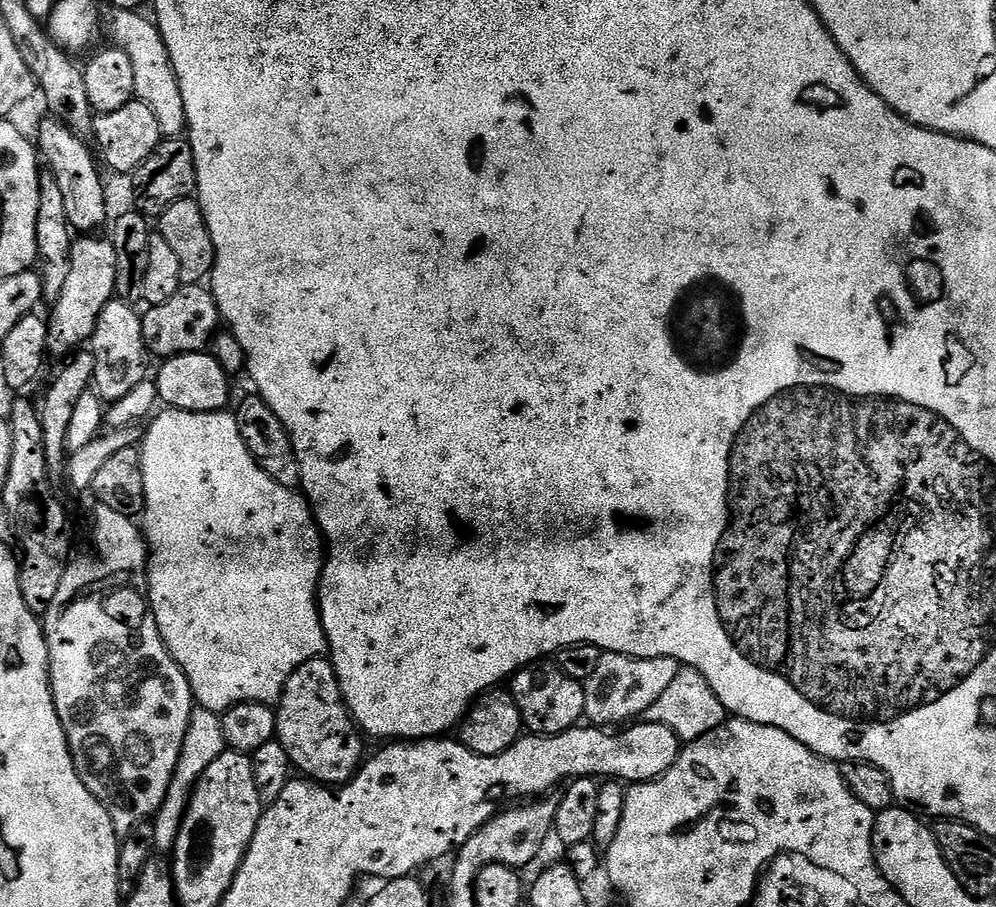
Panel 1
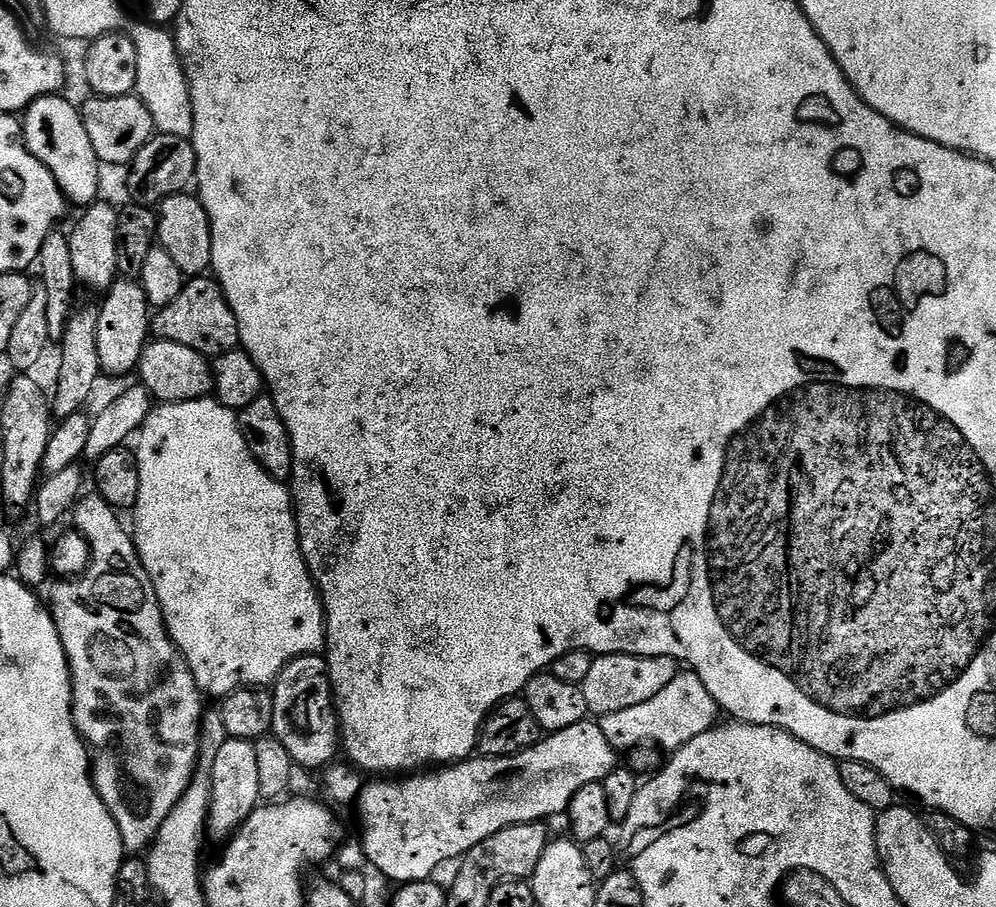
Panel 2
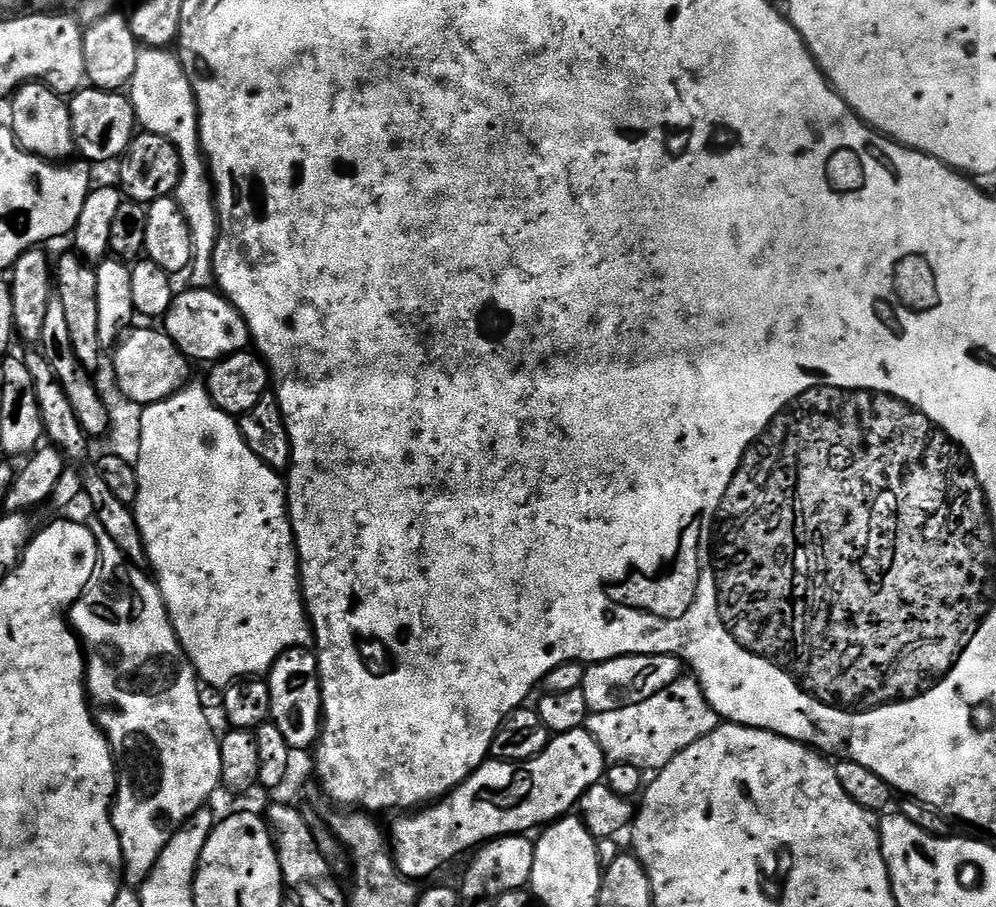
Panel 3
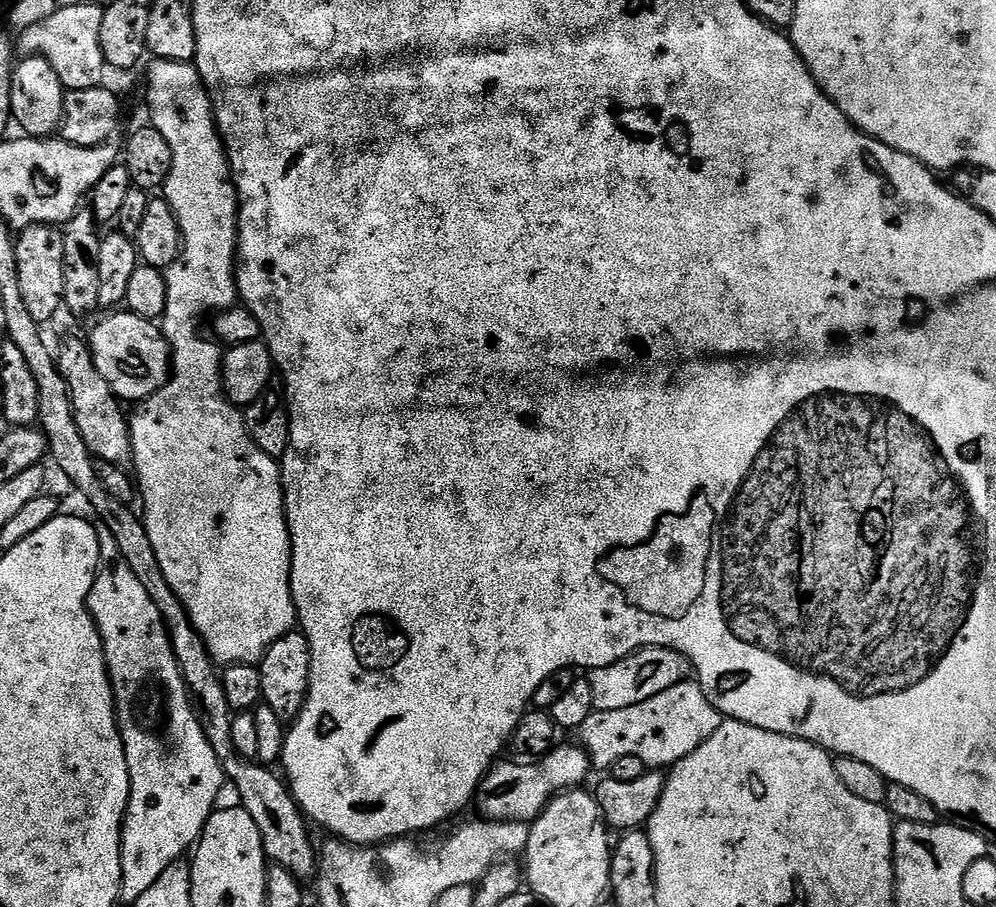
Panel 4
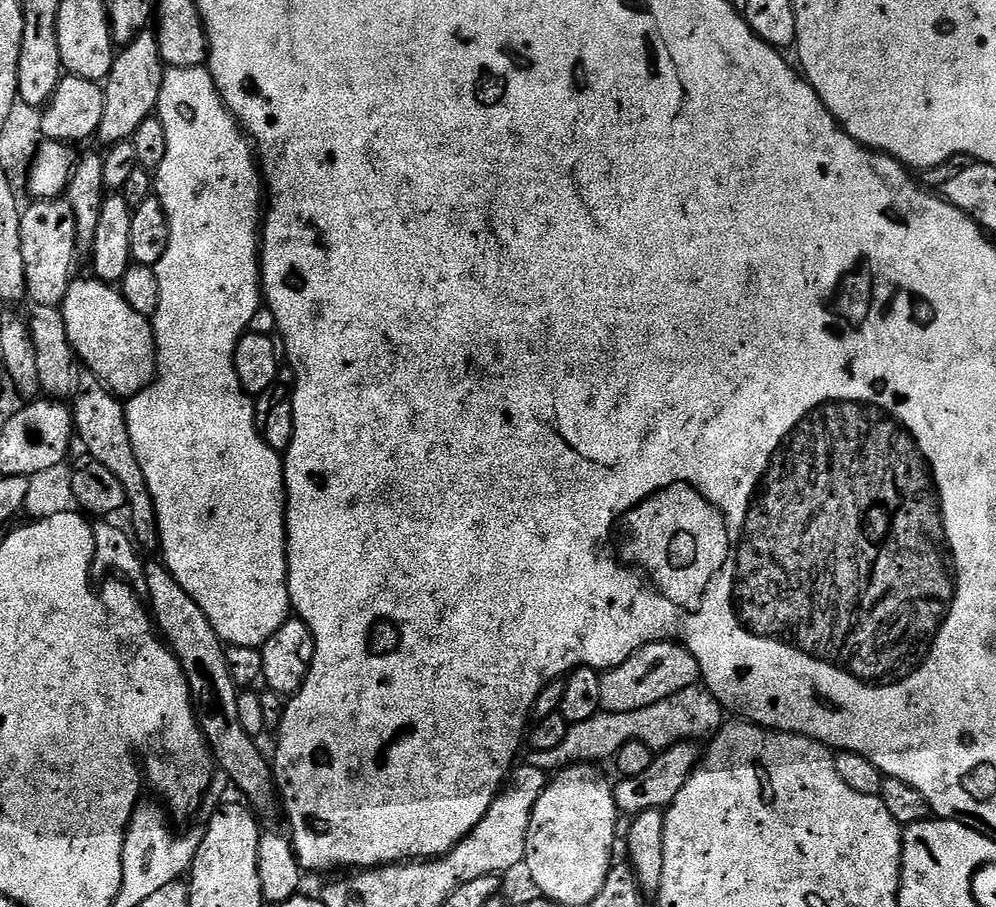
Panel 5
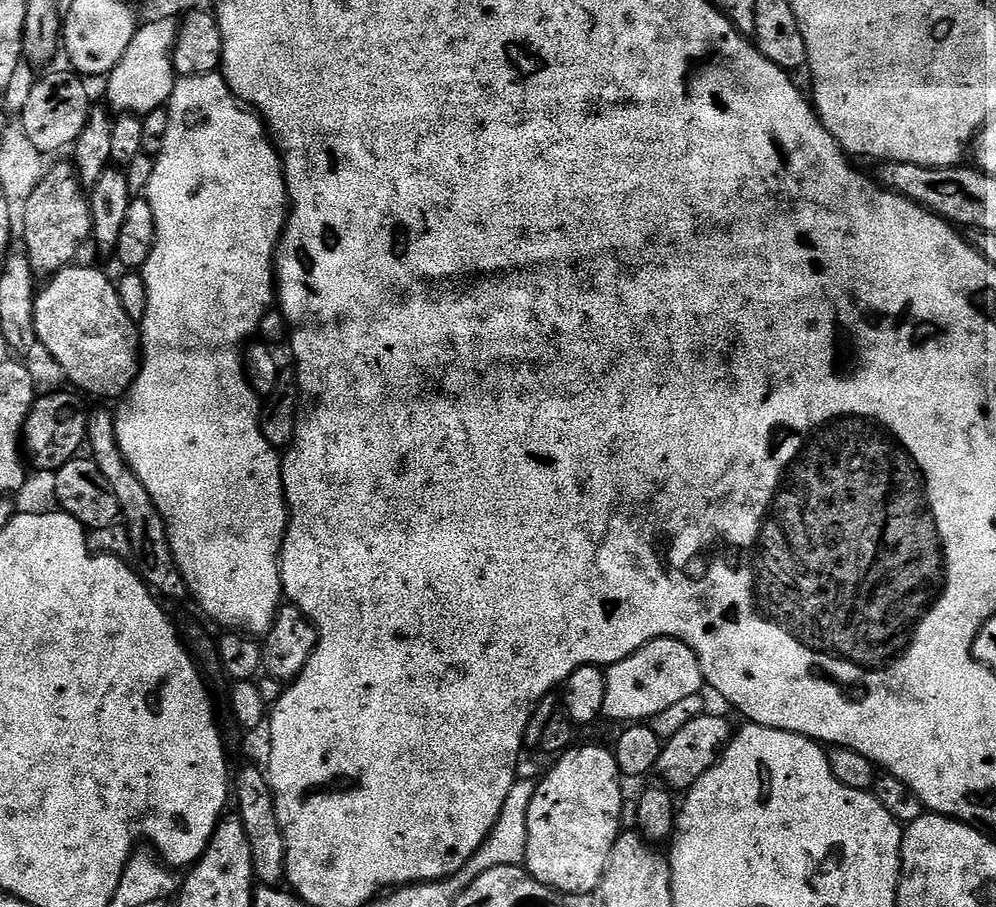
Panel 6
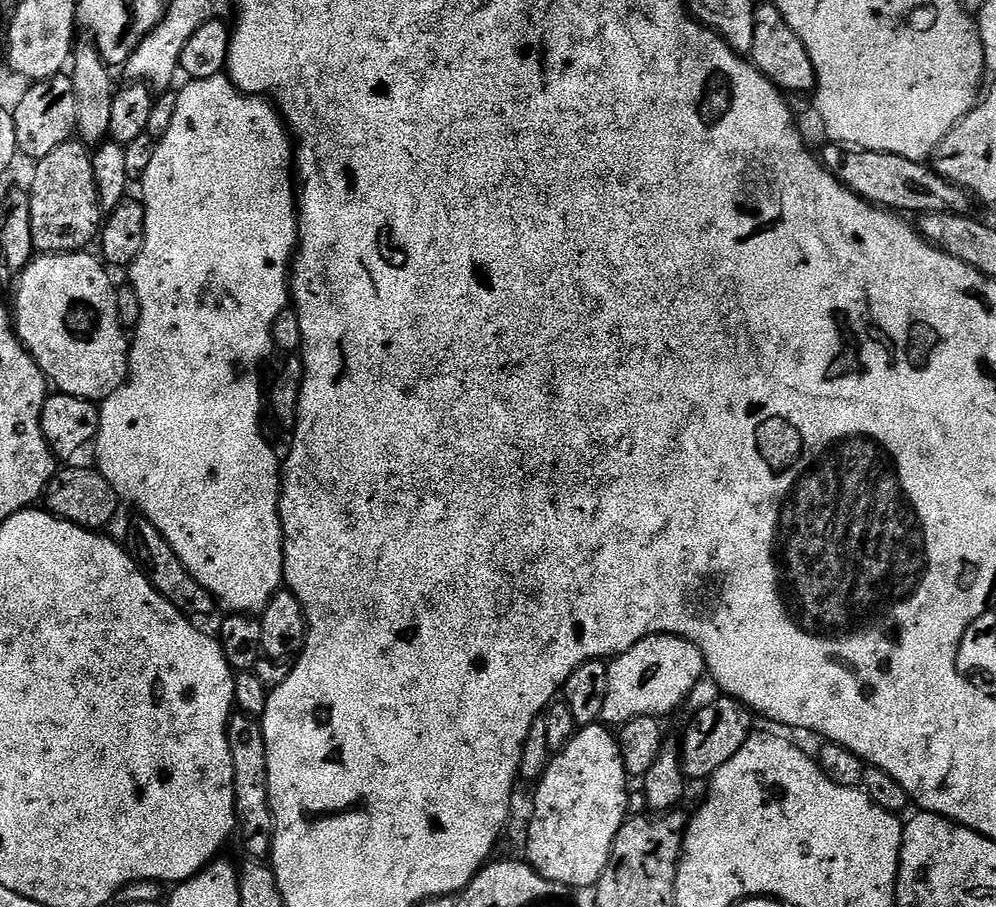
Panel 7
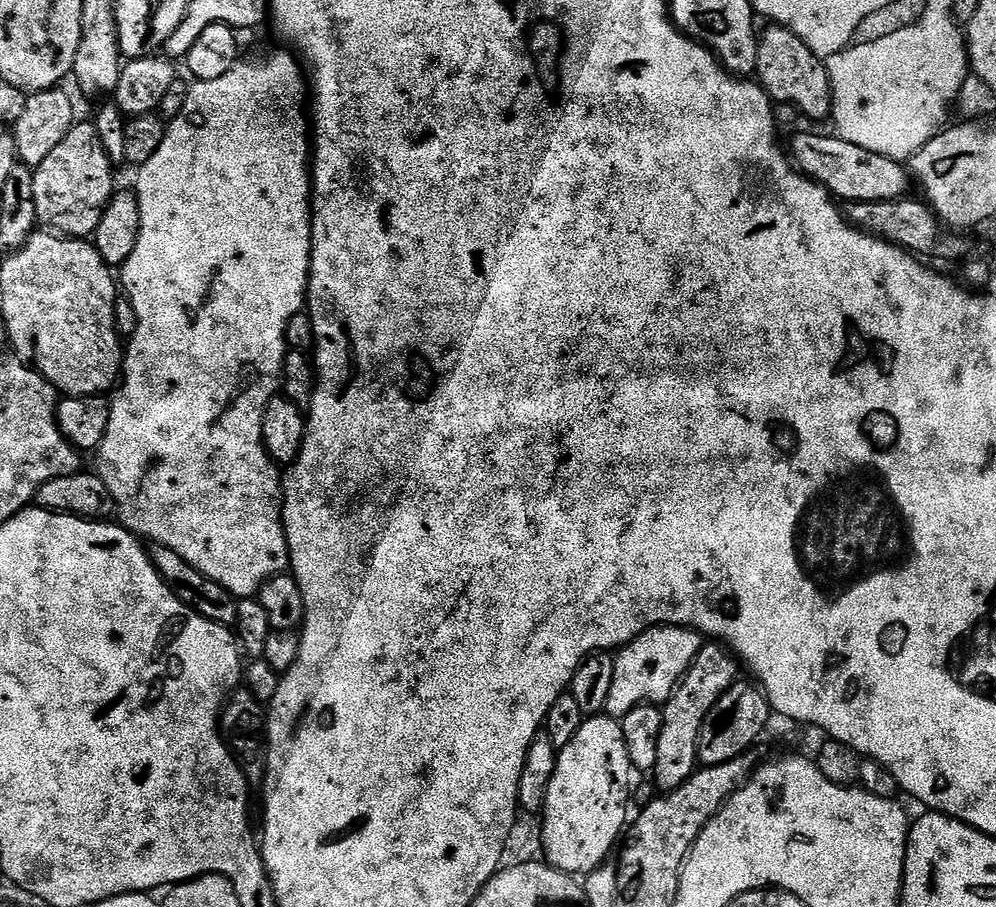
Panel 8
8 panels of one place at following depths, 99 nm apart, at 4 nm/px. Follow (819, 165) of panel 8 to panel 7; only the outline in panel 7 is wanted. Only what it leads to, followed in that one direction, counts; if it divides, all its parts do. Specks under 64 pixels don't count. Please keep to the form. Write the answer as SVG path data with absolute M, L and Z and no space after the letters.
M831 142L825 143L822 148L822 159L824 161L824 167L831 170L840 181L846 185L854 194L858 194L860 199L867 200L868 203L877 205L889 210L895 210L900 214L909 214L908 212L916 212L915 214L923 214L926 212L959 212L961 214L969 211L968 207L974 204L973 197L969 193L965 192L963 188L959 188L957 184L951 184L946 178L942 178L937 174L935 167L929 166L927 163L919 160L911 160L910 158L898 158L898 154L886 154L885 152L862 152L859 150L849 150L843 144L834 144Z

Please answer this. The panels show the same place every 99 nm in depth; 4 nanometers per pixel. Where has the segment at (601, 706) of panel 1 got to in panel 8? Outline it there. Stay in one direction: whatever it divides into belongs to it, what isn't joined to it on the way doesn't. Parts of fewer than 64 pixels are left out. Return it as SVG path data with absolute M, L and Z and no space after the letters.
M661 624L648 628L638 638L628 641L615 653L614 683L606 698L604 712L623 718L640 704L663 705L672 696L672 690L688 673L702 643L701 633L690 626Z

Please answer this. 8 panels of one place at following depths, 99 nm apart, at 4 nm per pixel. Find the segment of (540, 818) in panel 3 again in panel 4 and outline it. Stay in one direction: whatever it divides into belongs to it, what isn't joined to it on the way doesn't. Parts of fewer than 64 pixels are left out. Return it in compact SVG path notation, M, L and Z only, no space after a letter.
M575 743L564 744L552 749L547 756L539 757L535 762L520 762L524 764L500 764L493 763L484 775L484 781L480 783L474 797L474 808L477 808L481 817L490 820L523 820L531 822L543 812L544 807L551 802L554 797L559 796L565 790L576 790L581 787L580 784L587 778L588 772L593 771L592 761L588 759L587 752Z

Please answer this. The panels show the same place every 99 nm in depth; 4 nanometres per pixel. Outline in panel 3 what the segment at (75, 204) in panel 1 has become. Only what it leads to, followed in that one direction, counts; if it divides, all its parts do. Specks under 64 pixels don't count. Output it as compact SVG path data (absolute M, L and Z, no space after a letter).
M47 83L24 84L16 89L10 103L12 103L10 127L20 147L53 162L67 161L71 157L68 155L77 151L72 114L68 109L69 101L49 88Z

